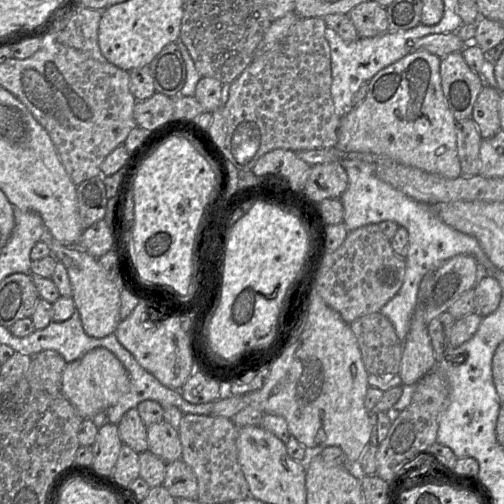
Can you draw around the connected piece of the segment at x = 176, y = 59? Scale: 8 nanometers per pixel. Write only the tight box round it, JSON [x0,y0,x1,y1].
[149,42,186,96]

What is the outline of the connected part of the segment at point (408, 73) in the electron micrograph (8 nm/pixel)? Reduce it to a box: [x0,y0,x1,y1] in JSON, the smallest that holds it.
[336,50,460,178]

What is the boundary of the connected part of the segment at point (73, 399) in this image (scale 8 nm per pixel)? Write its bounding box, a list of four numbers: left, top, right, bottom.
[62,347,130,419]

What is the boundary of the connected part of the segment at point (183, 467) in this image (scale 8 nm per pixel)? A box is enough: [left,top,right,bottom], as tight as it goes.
[163,459,198,499]

